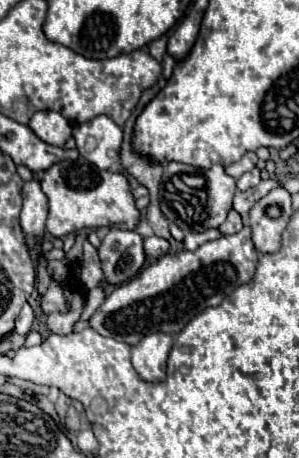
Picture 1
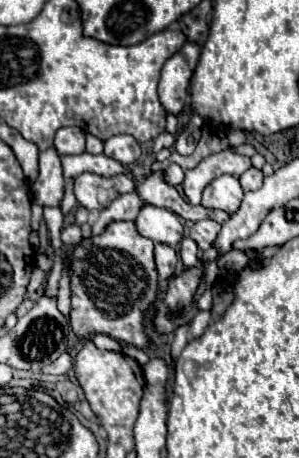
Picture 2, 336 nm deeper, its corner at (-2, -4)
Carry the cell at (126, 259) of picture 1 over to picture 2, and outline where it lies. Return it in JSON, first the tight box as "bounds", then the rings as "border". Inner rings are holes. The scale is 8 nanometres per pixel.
{"bounds":[71,221,157,347],"border":[[[117,221],[105,229],[103,235],[83,239],[83,243],[73,251],[71,259],[71,327],[77,337],[87,337],[91,333],[107,333],[123,345],[147,347],[149,339],[143,333],[141,321],[143,311],[153,303],[157,295],[157,269],[153,261],[153,241],[137,233],[133,221]]]}

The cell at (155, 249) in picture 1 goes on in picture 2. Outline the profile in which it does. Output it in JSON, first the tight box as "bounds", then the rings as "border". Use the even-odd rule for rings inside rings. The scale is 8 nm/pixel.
{"bounds":[154,243,179,279],"border":[[[155,243],[154,257],[156,269],[159,271],[159,277],[163,279],[169,279],[175,269],[177,269],[177,263],[179,263],[179,257],[177,257],[177,251],[169,245],[163,245],[163,243]]]}

